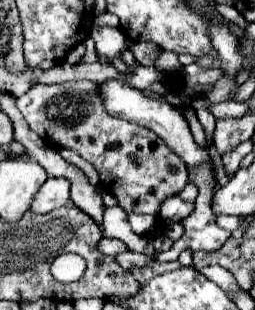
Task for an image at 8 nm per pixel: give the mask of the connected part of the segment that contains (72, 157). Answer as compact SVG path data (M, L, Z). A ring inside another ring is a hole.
M64 149L64 155L62 155L62 159L64 161L68 161L68 163L72 163L72 165L76 165L78 169L82 169L88 177L90 177L90 181L92 181L92 185L98 185L98 181L100 181L100 177L98 177L98 171L88 163L88 161L84 161L76 151L70 151L70 149Z

